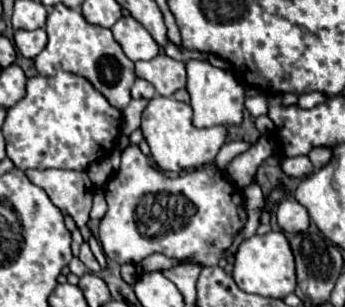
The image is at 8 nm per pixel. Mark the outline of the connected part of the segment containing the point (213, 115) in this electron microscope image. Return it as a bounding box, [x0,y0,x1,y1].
[187,60,245,128]

